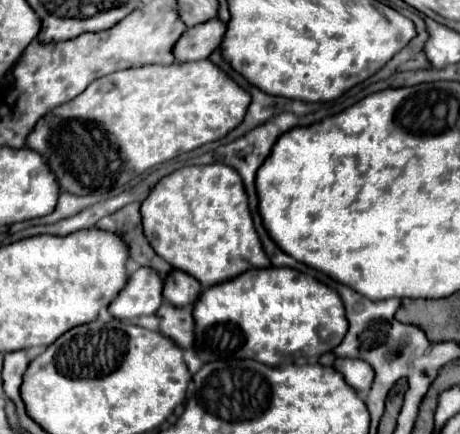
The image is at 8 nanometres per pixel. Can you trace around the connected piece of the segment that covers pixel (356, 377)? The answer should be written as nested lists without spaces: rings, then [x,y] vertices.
[[[337,359],[333,365],[343,377],[345,381],[359,391],[361,397],[365,397],[373,385],[373,367],[369,367],[369,363],[365,363],[363,359]]]

